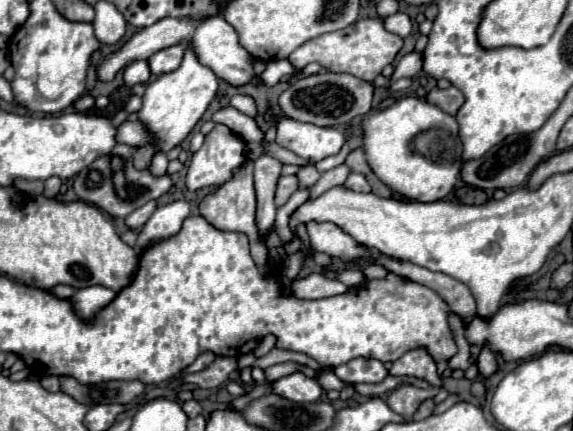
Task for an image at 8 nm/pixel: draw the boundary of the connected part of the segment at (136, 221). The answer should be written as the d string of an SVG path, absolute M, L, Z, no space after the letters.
M150 200L150 202L146 202L144 206L140 206L138 210L134 210L132 214L128 214L126 216L126 226L130 228L130 230L140 230L144 224L146 224L146 220L150 218L150 214L156 210L156 200Z

